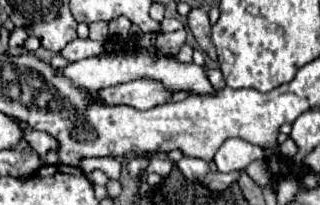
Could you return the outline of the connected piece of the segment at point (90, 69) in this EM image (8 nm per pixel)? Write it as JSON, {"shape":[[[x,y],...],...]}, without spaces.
{"shape":[[[108,51],[90,59],[70,63],[66,69],[60,69],[60,73],[66,75],[76,87],[82,87],[88,91],[100,91],[112,85],[134,81],[134,79],[156,79],[156,81],[162,81],[172,91],[186,89],[198,95],[206,95],[214,91],[204,69],[198,67],[196,63],[178,63],[174,57],[168,57],[168,55],[160,55],[158,59],[152,59],[150,55],[142,55],[136,51]]]}

